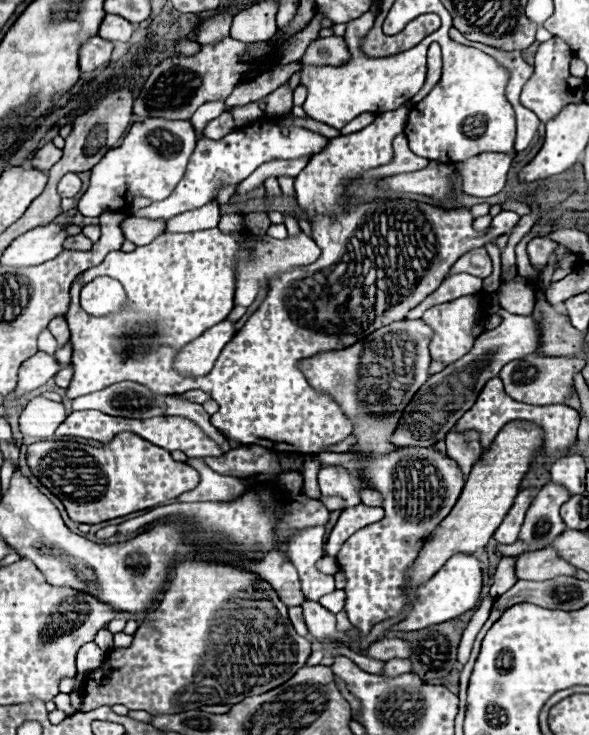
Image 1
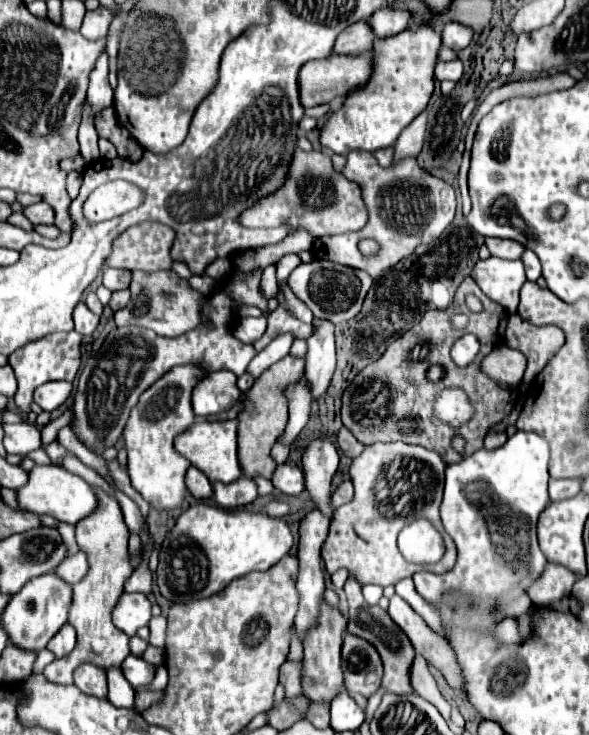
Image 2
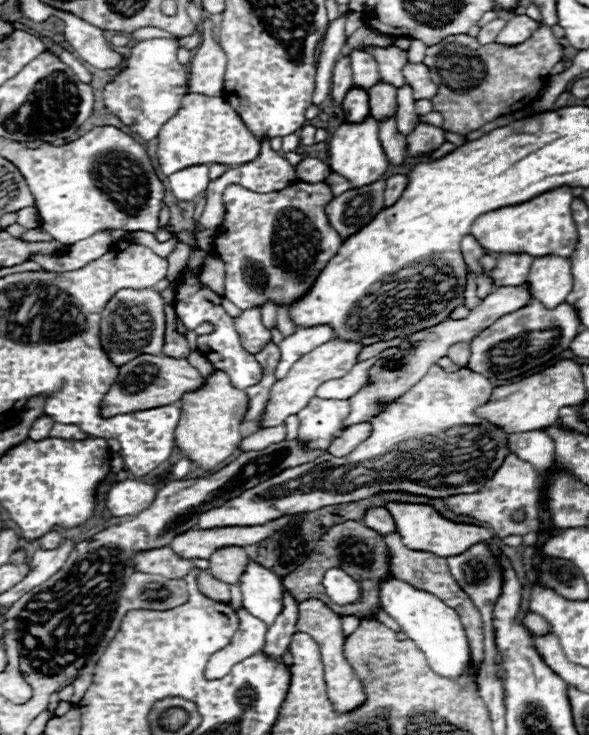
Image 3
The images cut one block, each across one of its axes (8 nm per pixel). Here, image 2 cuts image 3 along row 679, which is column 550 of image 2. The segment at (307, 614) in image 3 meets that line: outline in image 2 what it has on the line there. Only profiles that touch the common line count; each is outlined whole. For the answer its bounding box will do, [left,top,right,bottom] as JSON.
[504,314,566,388]

